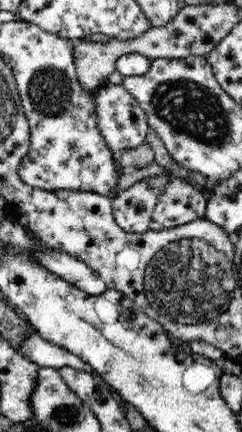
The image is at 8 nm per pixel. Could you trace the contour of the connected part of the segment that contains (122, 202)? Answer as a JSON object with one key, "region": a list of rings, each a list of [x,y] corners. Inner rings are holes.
{"region":[[[165,174],[154,175],[151,183],[134,183],[112,198],[113,216],[116,223],[127,232],[141,234],[153,226],[158,193],[165,184]]]}

